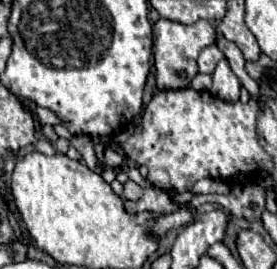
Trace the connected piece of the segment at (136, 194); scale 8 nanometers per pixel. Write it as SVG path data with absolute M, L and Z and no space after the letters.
M129 179L123 187L125 187L123 195L127 197L127 200L137 201L137 199L143 195L143 187L139 187L139 185L137 185L135 181L131 181L131 179Z

